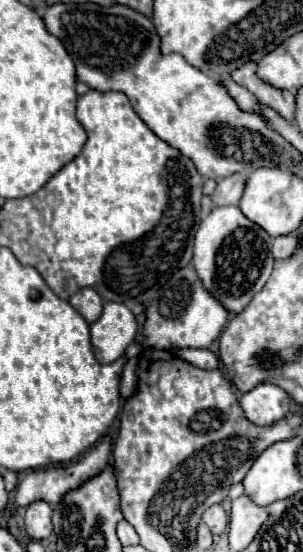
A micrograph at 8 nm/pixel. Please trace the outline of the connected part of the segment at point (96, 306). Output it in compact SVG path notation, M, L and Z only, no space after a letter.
M81 288L69 298L69 304L91 324L101 316L103 298L93 288Z

